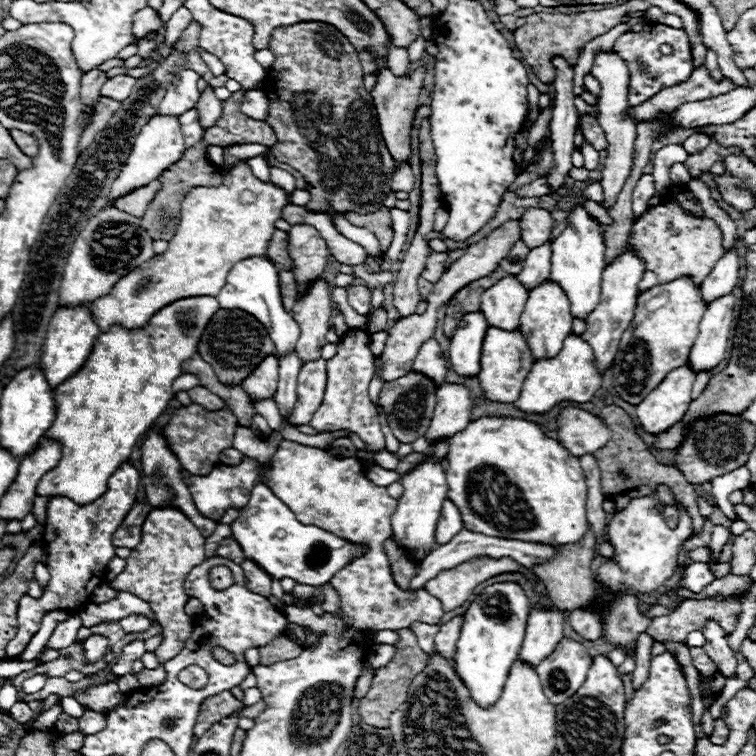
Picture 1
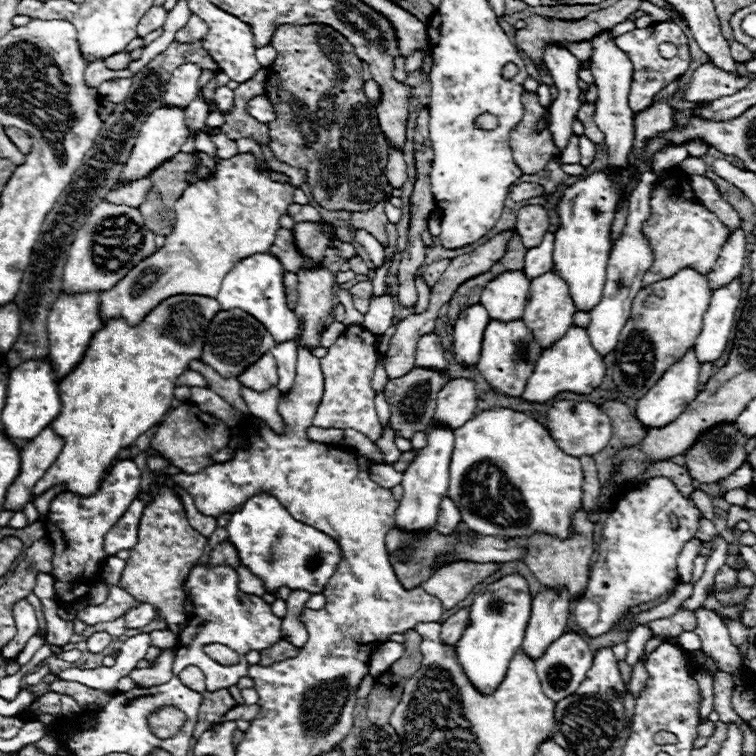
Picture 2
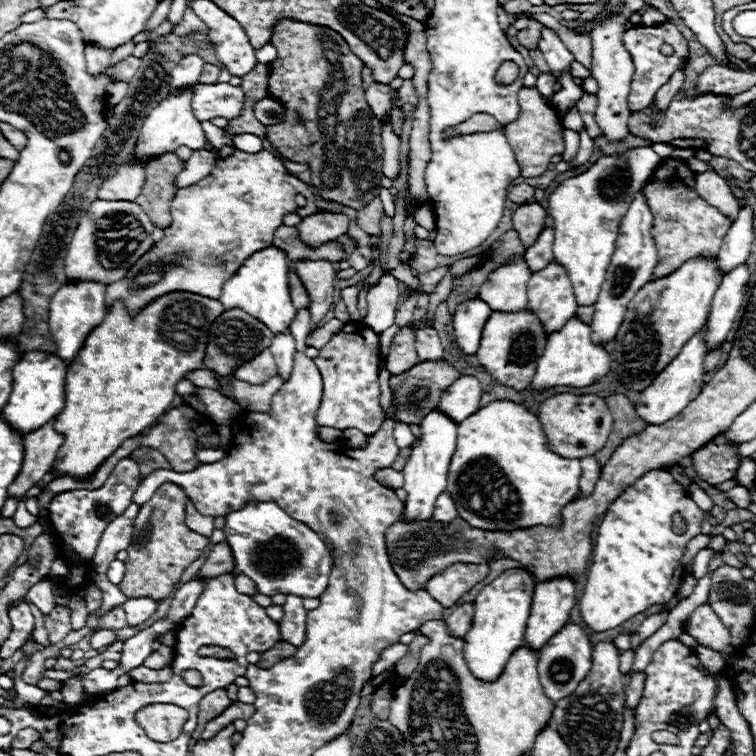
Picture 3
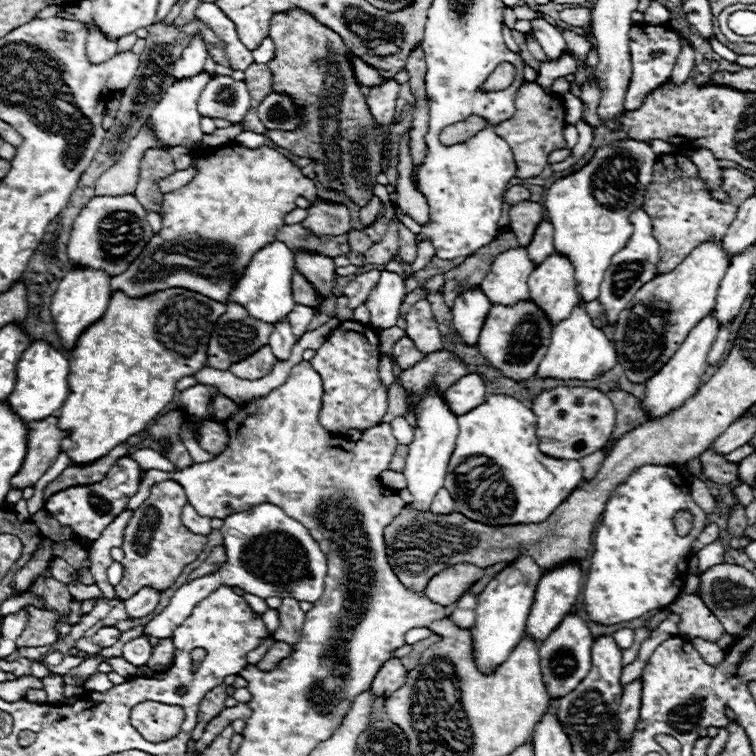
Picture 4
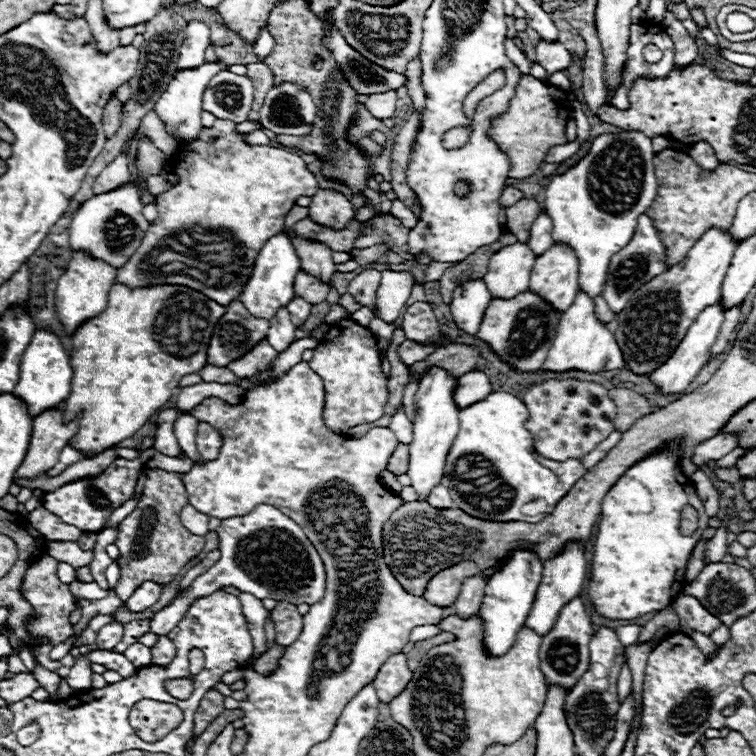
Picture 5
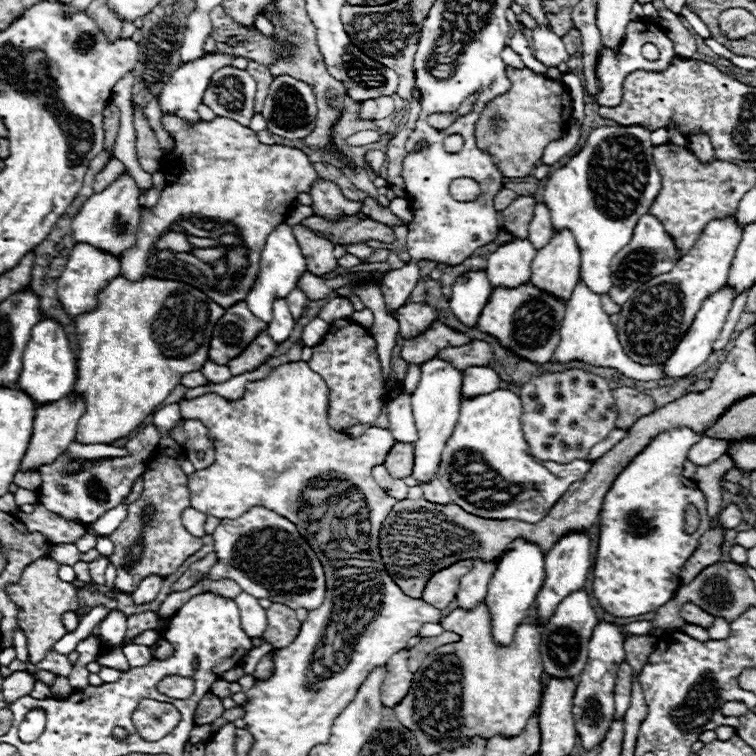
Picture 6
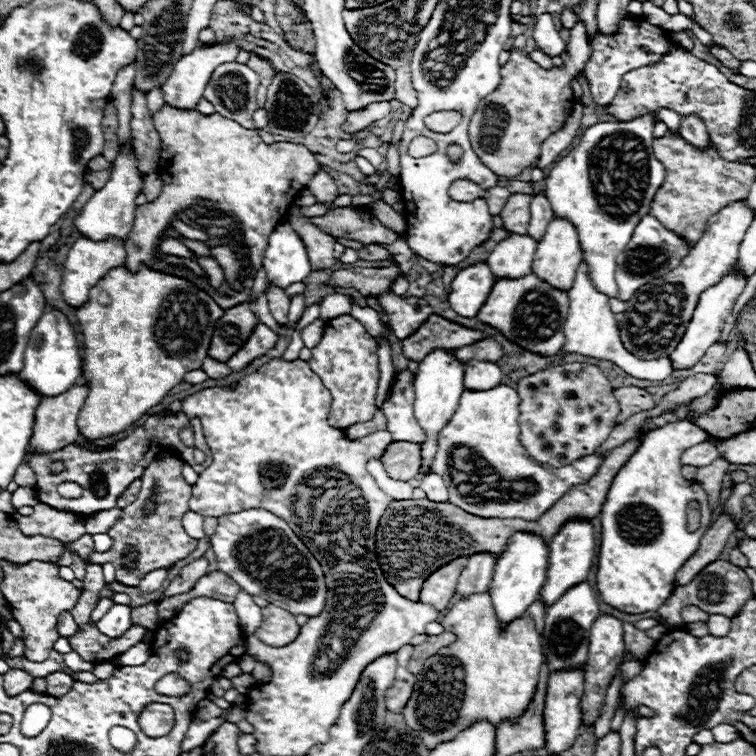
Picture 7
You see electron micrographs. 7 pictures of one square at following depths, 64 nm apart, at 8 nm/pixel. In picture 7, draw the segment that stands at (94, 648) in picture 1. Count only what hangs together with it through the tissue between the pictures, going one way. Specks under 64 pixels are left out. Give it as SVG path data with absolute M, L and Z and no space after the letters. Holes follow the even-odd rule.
M114 604L100 620L98 630L110 638L118 638L132 626L132 608L126 604Z

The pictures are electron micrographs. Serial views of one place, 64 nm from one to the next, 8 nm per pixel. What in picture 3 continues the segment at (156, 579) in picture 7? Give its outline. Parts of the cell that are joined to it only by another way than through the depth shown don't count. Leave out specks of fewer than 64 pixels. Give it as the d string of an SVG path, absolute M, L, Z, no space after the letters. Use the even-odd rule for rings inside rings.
M140 596L140 598L130 598L124 602L124 610L126 610L126 618L130 626L142 624L146 618L150 618L158 608L158 602L152 600L150 596Z

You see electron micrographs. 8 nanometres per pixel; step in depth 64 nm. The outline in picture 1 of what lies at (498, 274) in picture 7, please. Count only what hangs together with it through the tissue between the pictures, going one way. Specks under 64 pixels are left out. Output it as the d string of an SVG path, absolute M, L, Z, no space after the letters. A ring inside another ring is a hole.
M506 276L490 286L480 302L482 312L490 326L500 326L504 330L514 330L520 324L520 316L526 304L528 290L516 276Z

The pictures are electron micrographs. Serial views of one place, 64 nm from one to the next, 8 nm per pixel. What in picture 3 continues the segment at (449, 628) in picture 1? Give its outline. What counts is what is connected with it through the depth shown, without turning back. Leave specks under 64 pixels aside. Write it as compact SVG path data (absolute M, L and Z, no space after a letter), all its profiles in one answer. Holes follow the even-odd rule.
M464 602L446 618L446 622L448 622L448 628L452 630L452 634L464 636L472 626L472 618L474 618L474 604Z

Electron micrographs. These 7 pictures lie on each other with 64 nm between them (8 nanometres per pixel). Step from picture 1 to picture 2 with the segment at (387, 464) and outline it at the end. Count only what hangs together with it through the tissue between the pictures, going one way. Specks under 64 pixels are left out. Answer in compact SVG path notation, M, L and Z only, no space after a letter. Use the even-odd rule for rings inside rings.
M346 429L344 431L344 440L356 453L367 456L377 464L385 464L383 454L362 433L354 429Z

